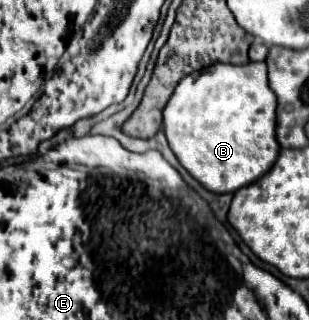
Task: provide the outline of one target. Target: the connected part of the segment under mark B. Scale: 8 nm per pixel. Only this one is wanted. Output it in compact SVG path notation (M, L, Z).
M266 61L246 65L216 63L202 71L190 73L178 83L176 91L166 103L162 125L170 149L178 157L180 165L208 191L234 193L244 185L252 185L270 171L280 151L276 141L276 95L268 85Z

